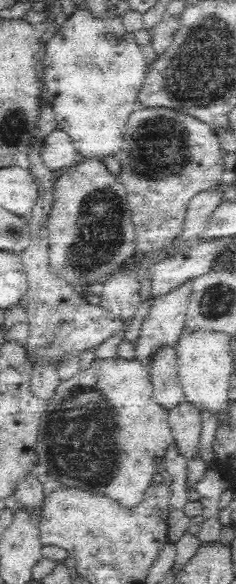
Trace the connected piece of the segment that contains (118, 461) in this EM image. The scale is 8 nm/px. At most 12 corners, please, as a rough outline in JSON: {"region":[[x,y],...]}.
{"region":[[135,359],[61,380],[36,446],[60,488],[130,511],[169,412]]}

